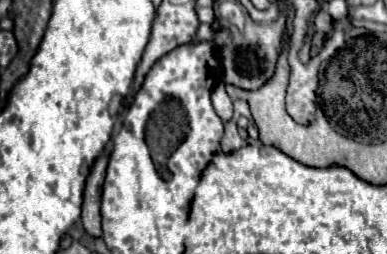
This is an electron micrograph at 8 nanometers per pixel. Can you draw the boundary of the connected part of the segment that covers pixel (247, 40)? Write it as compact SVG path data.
M277 18L271 24L255 24L253 20L245 20L245 26L231 28L233 42L221 48L221 62L223 62L223 82L233 84L243 90L257 90L261 88L275 70L275 62L281 50L283 34L285 34L285 18Z

